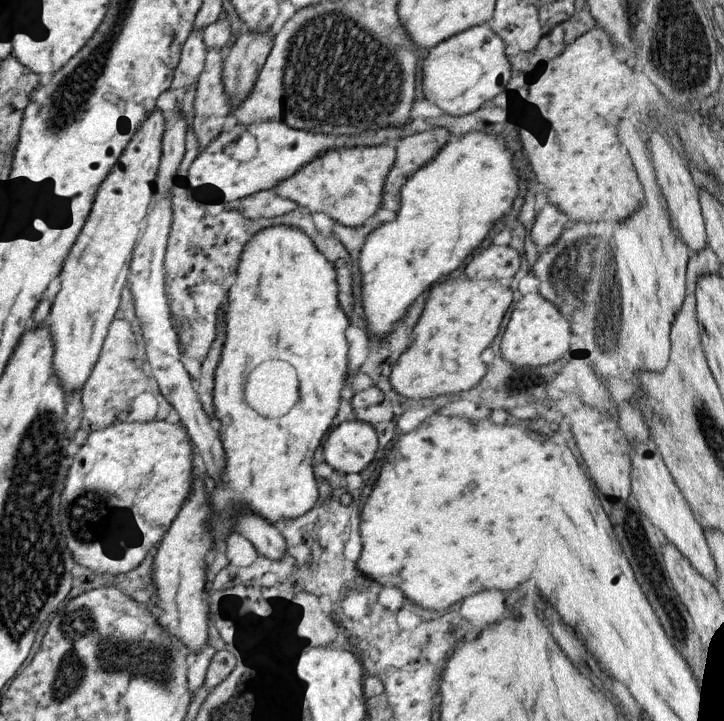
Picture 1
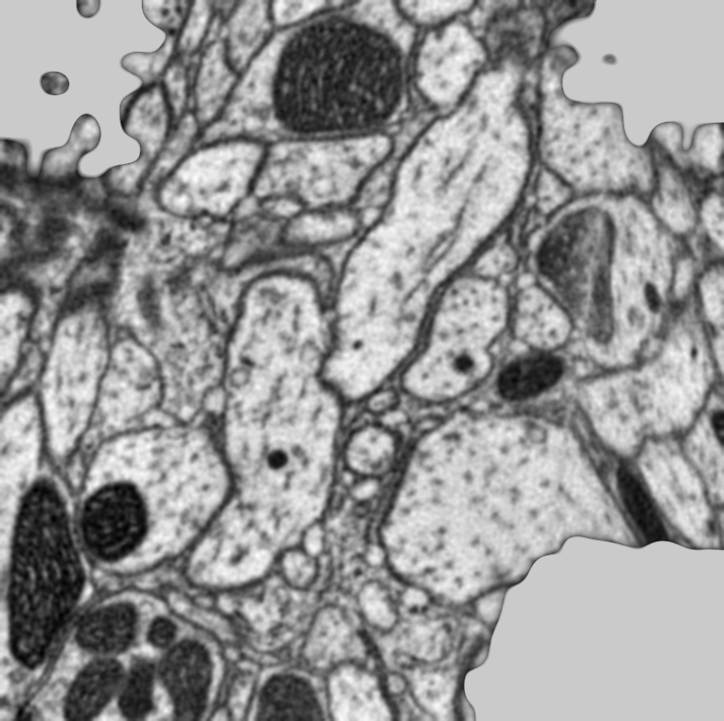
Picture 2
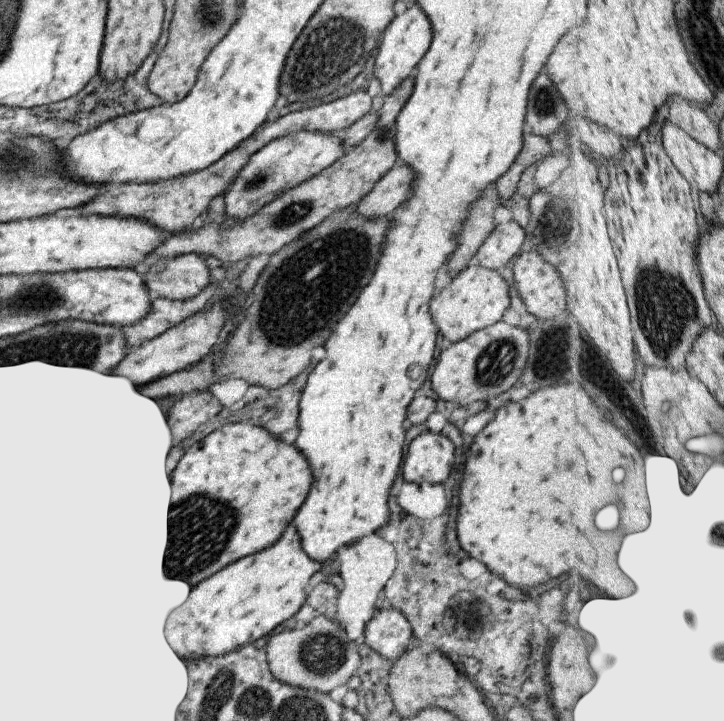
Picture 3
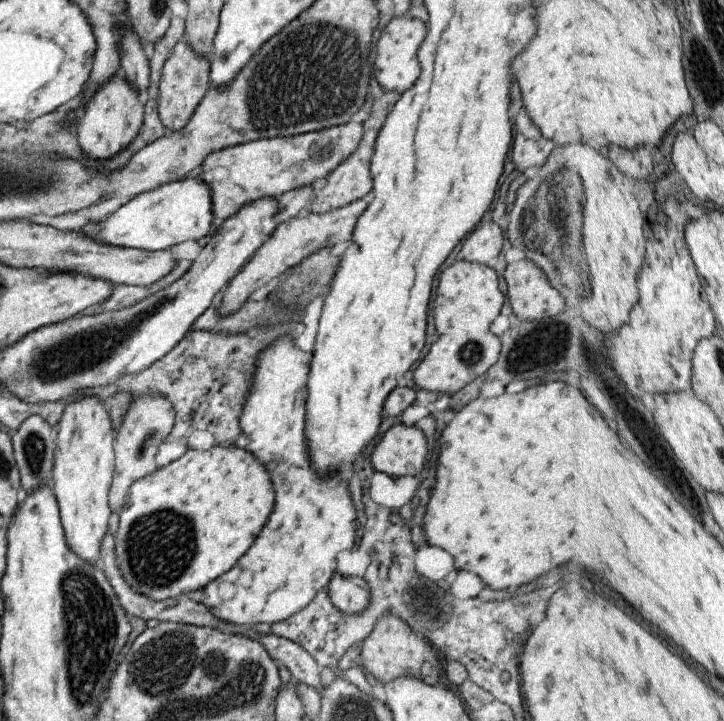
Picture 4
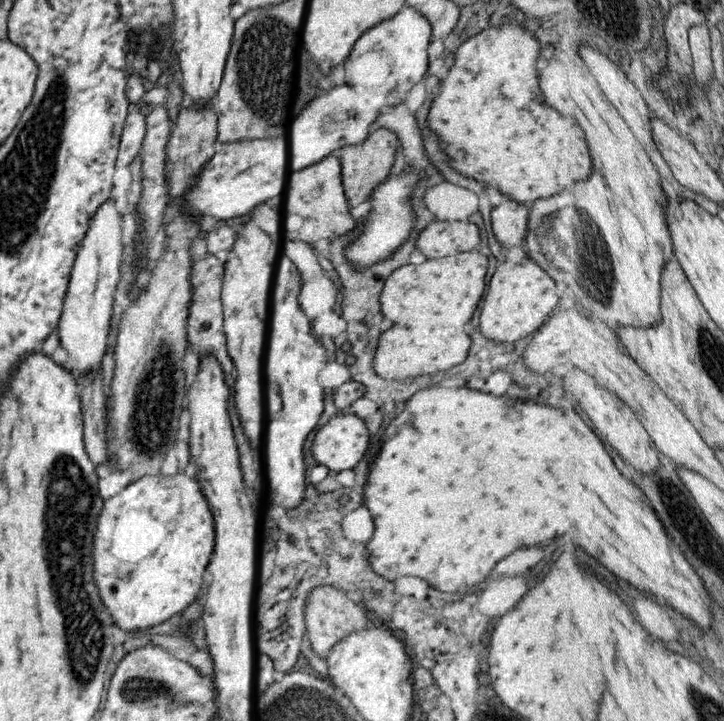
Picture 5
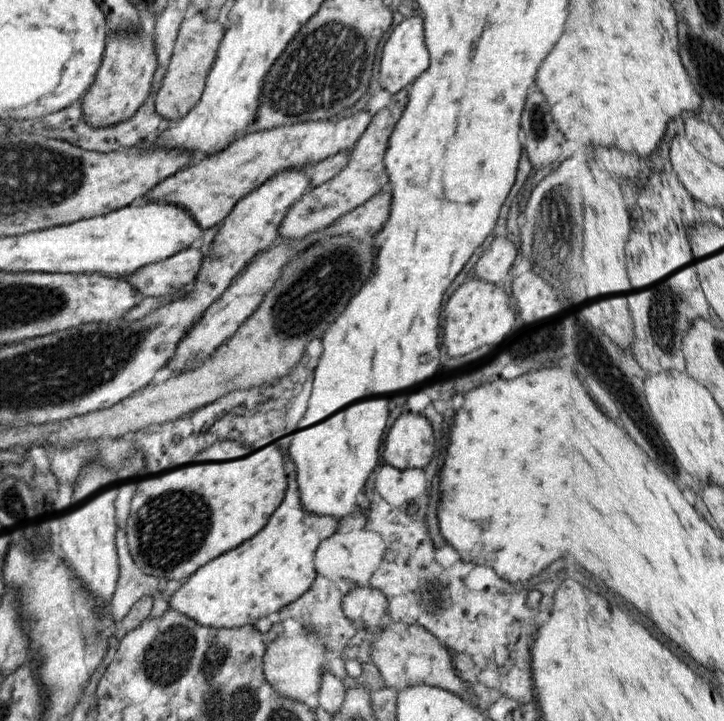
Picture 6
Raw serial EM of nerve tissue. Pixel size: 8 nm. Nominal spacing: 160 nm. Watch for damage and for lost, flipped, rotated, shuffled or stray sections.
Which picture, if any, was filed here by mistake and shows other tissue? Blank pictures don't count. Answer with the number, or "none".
none

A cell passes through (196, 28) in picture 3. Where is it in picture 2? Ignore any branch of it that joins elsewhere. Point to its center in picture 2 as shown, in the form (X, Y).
(214, 79)

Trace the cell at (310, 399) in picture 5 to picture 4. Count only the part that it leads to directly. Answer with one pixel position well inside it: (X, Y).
(313, 519)

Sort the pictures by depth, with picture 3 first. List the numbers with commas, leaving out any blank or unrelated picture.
3, 6, 4, 2, 1, 5

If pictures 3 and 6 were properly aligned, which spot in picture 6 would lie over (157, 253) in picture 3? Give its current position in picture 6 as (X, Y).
(159, 259)

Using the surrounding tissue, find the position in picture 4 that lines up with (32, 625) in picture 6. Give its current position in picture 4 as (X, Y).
(37, 637)

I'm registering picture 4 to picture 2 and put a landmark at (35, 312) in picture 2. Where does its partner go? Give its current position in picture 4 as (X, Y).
(31, 364)

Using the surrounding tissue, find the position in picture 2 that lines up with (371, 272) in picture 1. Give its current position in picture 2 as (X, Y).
(367, 272)

